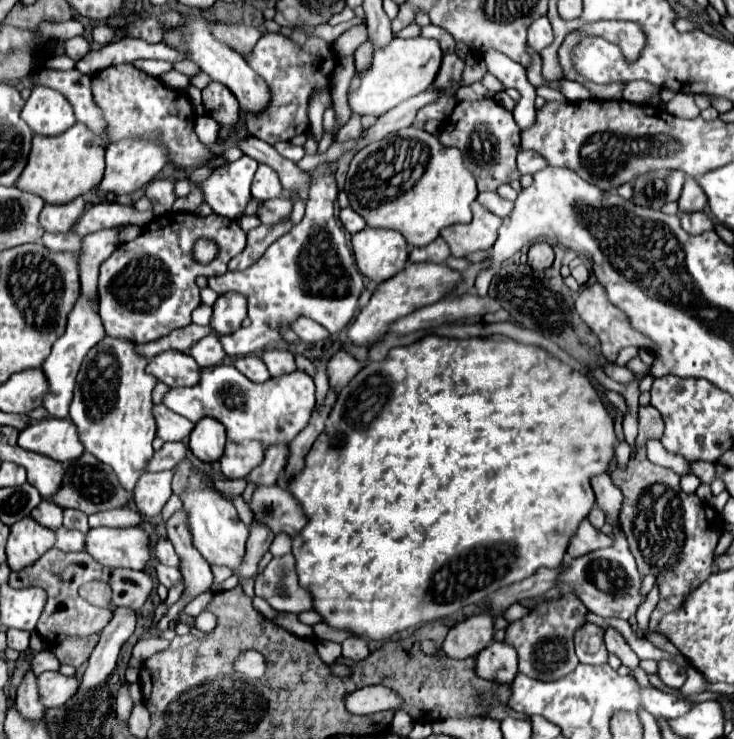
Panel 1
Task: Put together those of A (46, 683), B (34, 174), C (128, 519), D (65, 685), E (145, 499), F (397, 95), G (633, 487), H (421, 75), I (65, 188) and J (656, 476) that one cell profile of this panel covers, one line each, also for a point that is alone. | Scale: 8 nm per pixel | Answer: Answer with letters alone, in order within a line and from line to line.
A D
B I
C
E
F H
G J

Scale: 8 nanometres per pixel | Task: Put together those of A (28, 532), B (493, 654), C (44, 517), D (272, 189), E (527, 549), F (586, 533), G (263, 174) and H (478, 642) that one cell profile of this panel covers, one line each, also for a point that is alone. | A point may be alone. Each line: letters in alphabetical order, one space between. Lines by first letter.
A
B
C
D G
E
F
H

